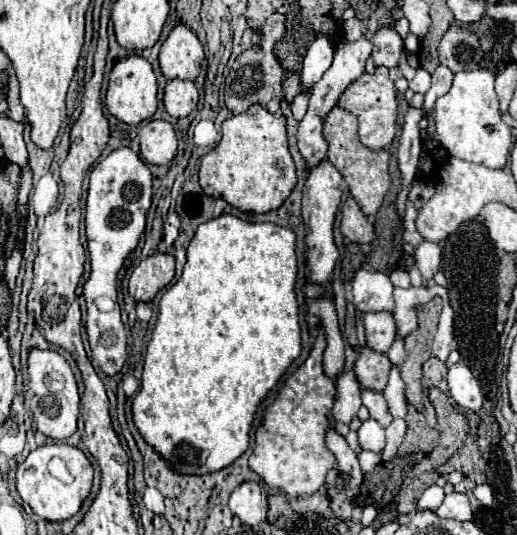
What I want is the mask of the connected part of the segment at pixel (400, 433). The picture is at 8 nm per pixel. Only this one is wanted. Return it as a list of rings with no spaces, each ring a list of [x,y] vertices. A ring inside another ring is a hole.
[[[393,419],[393,423],[387,427],[387,447],[381,455],[383,462],[391,461],[405,437],[405,419]]]

